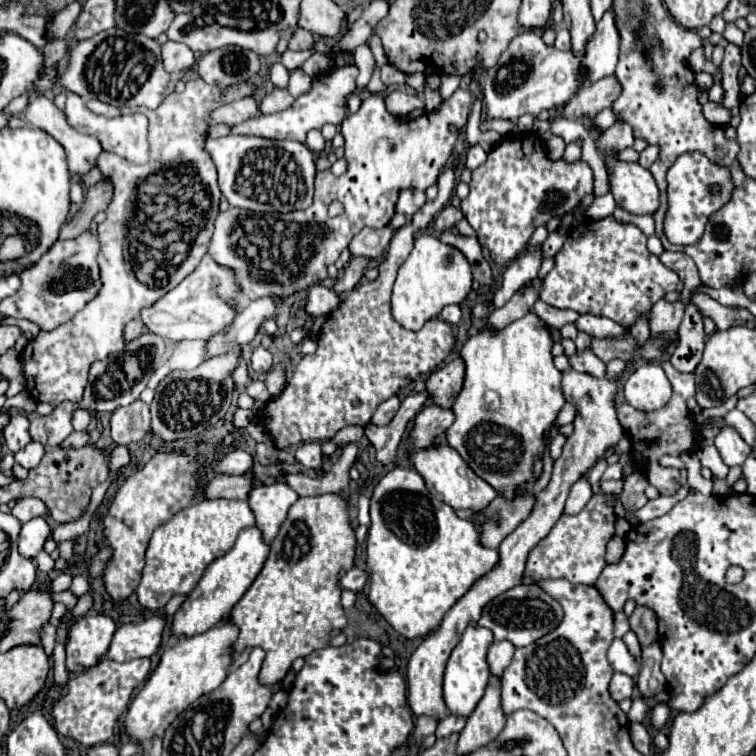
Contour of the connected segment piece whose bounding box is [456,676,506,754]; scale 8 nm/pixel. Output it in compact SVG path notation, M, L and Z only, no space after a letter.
M492 676L488 680L482 700L468 716L468 722L460 732L460 740L456 748L458 754L470 754L478 746L486 746L486 742L492 742L504 728L504 722L506 722L506 714L500 702L500 678Z

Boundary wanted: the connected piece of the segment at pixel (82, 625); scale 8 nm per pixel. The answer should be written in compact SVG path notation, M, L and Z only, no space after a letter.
M86 614L68 628L66 638L66 668L70 672L82 672L94 666L106 646L110 646L110 634L116 624L106 614Z

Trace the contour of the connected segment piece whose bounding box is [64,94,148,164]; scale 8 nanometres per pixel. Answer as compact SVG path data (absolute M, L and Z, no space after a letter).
M68 94L66 98L66 106L64 106L66 118L70 122L72 128L76 128L82 134L90 134L94 136L102 150L118 154L134 164L146 164L148 162L148 126L146 126L146 118L142 114L128 114L128 116L116 116L116 118L104 118L104 116L96 116L94 112L90 112L84 104L84 100L78 94Z

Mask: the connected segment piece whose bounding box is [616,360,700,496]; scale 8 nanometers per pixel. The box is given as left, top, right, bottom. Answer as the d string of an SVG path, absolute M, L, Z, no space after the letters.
M668 360L662 362L662 368L672 384L672 396L668 400L668 404L660 410L654 412L642 412L632 408L630 404L616 404L618 406L618 420L624 428L624 432L632 442L632 454L634 454L634 462L638 462L638 466L642 470L646 470L646 476L650 480L652 486L656 486L660 490L660 494L674 494L680 488L680 472L676 468L662 468L658 464L658 458L662 454L674 454L678 456L680 452L696 452L700 448L700 440L696 436L696 426L692 420L692 414L686 408L686 398L694 396L696 392L696 384L694 384L694 374L682 374L678 372Z

